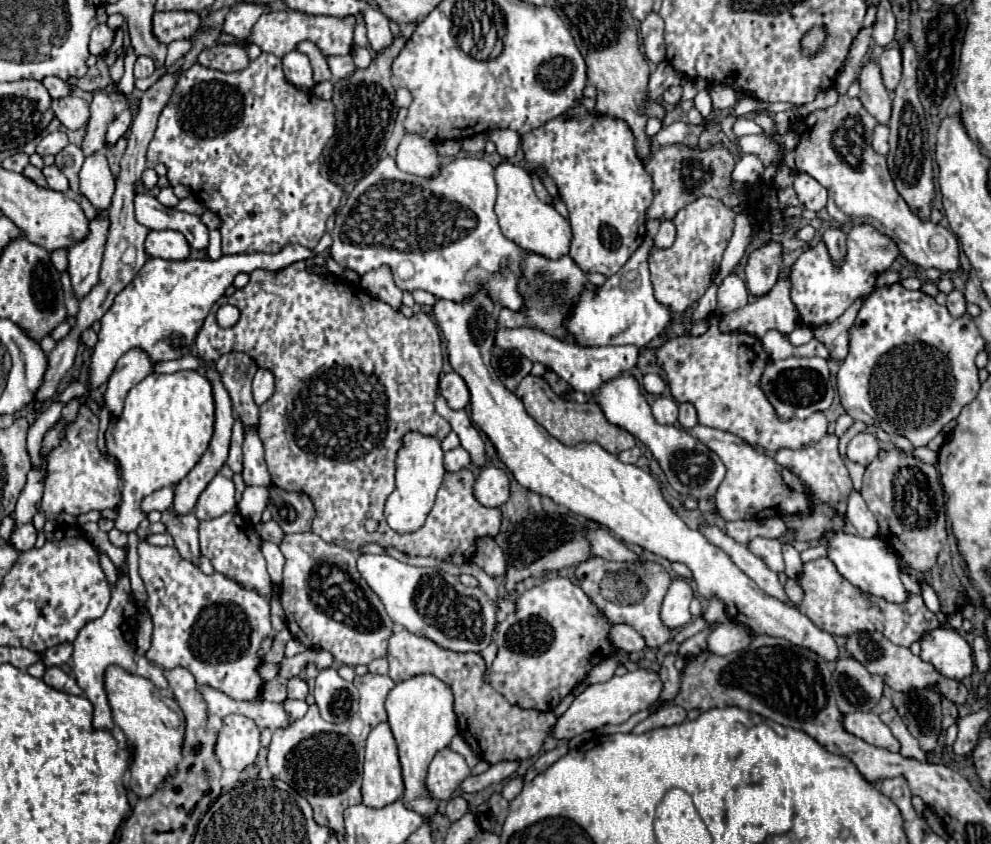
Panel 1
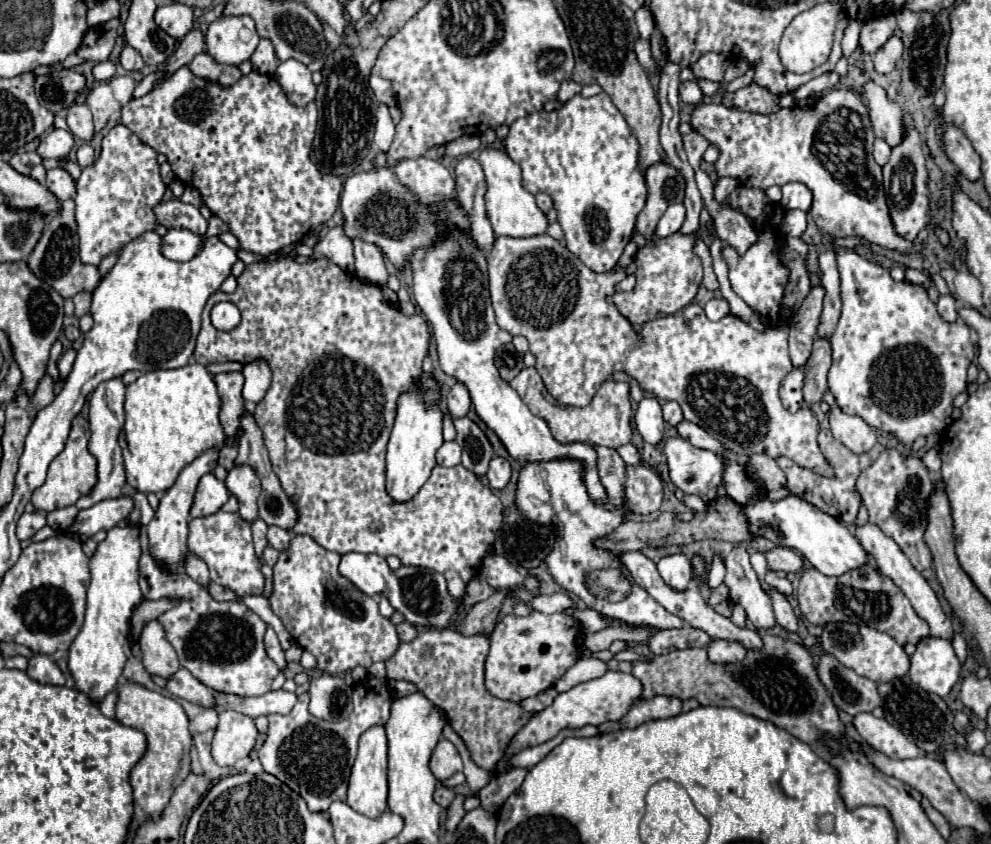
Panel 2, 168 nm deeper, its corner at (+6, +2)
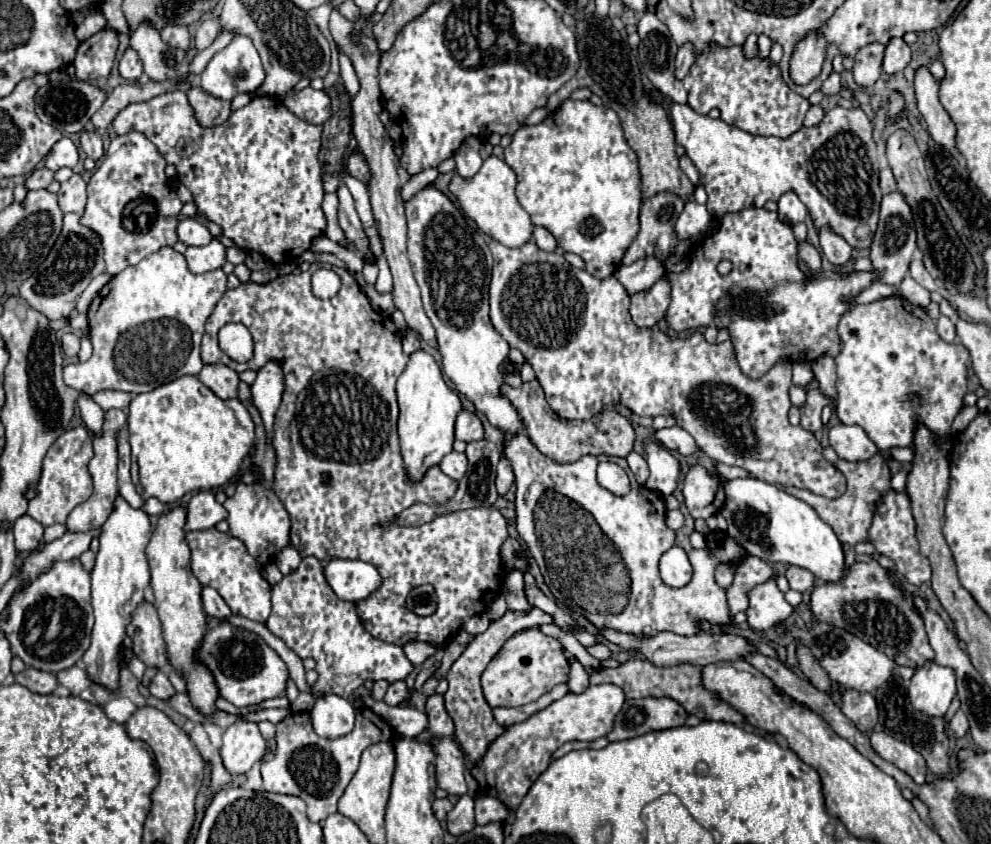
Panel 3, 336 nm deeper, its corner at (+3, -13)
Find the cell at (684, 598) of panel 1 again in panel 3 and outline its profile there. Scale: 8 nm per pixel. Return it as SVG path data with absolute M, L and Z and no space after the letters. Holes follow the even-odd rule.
M671 546L659 558L659 572L661 572L661 580L667 586L685 586L691 580L691 572L693 572L687 552L679 546Z

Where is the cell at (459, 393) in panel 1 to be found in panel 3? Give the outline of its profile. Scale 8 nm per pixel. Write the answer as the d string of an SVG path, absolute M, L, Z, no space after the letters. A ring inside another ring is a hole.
M461 410L455 424L455 438L463 442L477 442L483 440L483 424L475 412Z

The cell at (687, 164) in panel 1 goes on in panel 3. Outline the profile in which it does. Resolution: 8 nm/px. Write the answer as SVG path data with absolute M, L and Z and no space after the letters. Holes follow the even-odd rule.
M657 194L653 198L643 200L641 214L639 214L639 224L641 224L639 234L633 240L633 244L627 248L621 264L633 264L633 262L637 262L641 258L647 258L647 256L657 256L661 260L667 260L673 254L687 252L689 250L687 242L681 242L681 240L677 242L677 236L675 236L675 230L673 230L681 212L683 212L683 200L675 194Z

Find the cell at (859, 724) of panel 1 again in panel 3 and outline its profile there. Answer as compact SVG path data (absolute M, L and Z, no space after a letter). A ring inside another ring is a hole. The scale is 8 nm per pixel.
M873 732L871 734L871 746L875 748L875 752L881 758L895 764L903 772L907 772L917 784L925 782L927 764L925 764L925 758L919 752L915 752L915 748L911 748L909 744L897 740L885 732Z

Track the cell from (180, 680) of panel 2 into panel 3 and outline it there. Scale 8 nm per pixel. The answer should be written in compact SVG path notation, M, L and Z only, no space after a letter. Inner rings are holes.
M157 672L153 676L153 680L149 682L149 692L155 696L155 698L161 698L161 700L167 700L169 696L175 694L175 688L169 684L167 676L163 672Z

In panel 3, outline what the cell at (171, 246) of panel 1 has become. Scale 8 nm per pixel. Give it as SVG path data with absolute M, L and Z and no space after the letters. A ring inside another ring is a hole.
M211 240L211 244L207 244L207 246L187 248L185 258L187 258L191 272L203 274L203 272L221 268L227 262L227 248L219 240Z

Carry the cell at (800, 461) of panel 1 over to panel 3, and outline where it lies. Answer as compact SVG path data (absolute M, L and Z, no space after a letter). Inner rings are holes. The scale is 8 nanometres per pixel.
M825 448L823 450L825 458L835 466L839 468L845 478L847 478L847 492L841 496L841 498L835 498L835 500L827 500L823 496L815 496L811 494L809 490L797 490L797 488L785 488L787 492L791 492L795 498L807 502L823 522L827 522L833 532L837 534L839 542L841 544L859 544L859 542L865 542L867 540L867 532L869 532L869 526L871 526L871 520L873 520L873 512L875 512L875 506L877 502L889 492L889 480L891 480L891 474L889 474L889 466L885 462L885 458L881 454L875 454L873 458L865 460L865 462L845 462L841 460L833 448Z

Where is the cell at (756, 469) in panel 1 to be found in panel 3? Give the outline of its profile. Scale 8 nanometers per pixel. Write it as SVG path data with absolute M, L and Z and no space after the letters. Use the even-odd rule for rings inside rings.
M679 426L655 430L653 438L661 446L665 446L667 450L673 450L673 452L679 452L679 454L693 454L697 450L697 444L695 444L695 440L691 440L691 434L685 432L683 428L679 428Z

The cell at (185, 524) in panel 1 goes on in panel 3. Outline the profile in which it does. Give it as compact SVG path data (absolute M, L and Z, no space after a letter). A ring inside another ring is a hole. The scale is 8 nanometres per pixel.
M203 588L201 596L203 596L203 608L205 608L205 612L207 612L209 618L225 620L225 618L231 616L229 606L225 604L225 600L213 588Z

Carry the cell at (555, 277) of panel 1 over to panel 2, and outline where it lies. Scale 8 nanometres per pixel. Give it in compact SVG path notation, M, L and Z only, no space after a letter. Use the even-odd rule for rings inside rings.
M546 233L522 239L496 237L494 241L494 249L488 255L488 277L496 323L510 335L524 335L530 341L530 351L536 355L536 371L540 373L548 393L560 405L588 405L612 373L626 371L660 401L678 401L688 421L712 433L712 437L716 437L732 453L740 457L766 453L774 459L784 455L794 459L798 465L820 469L818 473L822 475L832 475L832 469L816 443L816 413L808 407L790 413L782 407L778 395L778 383L783 381L784 373L792 369L792 361L788 357L788 325L776 325L760 333L734 315L710 321L700 305L688 305L680 313L644 323L644 329L632 337L632 323L614 305L606 303L606 295L614 293L614 285L620 277L624 277L624 273L634 273L634 263L626 269L594 273L578 257L574 257L562 241L556 241Z

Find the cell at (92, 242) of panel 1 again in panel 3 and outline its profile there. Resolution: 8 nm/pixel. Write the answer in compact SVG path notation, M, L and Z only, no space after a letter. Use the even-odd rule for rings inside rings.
M129 132L123 136L115 136L109 144L109 150L101 164L95 168L95 174L91 176L87 184L87 208L81 216L81 222L97 232L101 236L103 252L105 252L105 264L107 274L115 276L127 266L137 264L149 254L155 254L157 250L165 246L173 246L177 238L177 224L179 224L179 212L183 208L183 202L177 198L177 192L171 184L171 180L165 176L167 162L159 154L157 146L141 132Z

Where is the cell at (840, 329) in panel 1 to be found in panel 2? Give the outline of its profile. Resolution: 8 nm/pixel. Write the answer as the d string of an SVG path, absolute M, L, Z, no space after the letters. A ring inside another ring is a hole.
M818 337L814 341L812 355L806 363L808 369L808 389L804 389L804 401L808 405L822 399L822 393L826 389L826 375L832 365L832 347L826 337Z

